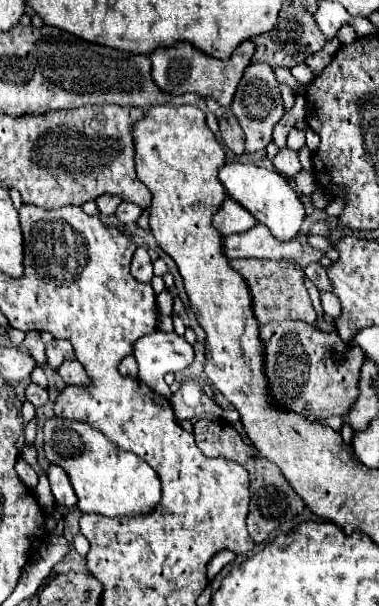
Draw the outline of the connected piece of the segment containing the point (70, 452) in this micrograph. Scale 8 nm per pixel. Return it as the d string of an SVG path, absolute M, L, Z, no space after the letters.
M52 417L42 427L44 457L66 471L82 513L106 517L132 517L152 511L160 501L160 479L156 471L138 455L120 449L98 429L84 421Z

